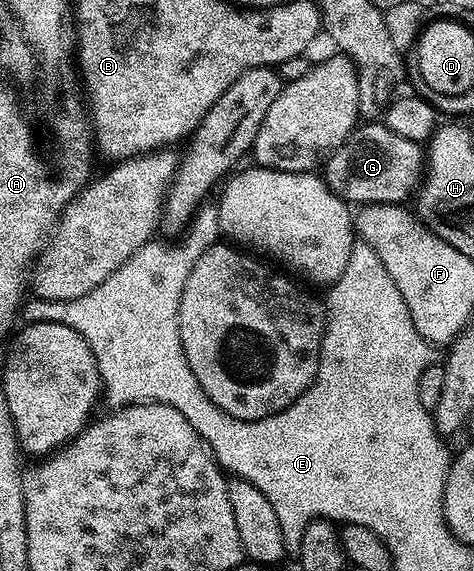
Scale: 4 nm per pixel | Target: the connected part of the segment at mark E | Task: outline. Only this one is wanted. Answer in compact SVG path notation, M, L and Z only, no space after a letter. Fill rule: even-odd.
M202 204L201 208L194 213L193 220L185 226L183 232L178 236L181 237L178 241L169 242L160 241L160 239L149 241L143 247L139 247L139 251L135 251L135 255L131 255L131 259L127 259L127 263L123 263L107 279L103 279L103 283L99 287L87 291L87 295L83 295L74 301L26 300L21 306L20 320L25 323L54 321L79 331L79 335L83 335L83 339L95 355L97 370L101 372L103 393L104 396L109 396L110 406L120 407L122 405L136 405L146 401L157 401L160 405L175 407L175 411L179 411L179 415L183 415L183 419L187 419L187 423L191 423L191 427L195 427L198 435L205 440L207 447L213 453L213 457L217 460L217 464L221 466L226 474L232 475L234 478L240 478L242 481L249 481L271 501L271 506L274 507L275 513L279 517L286 554L293 555L294 553L294 555L297 555L301 553L303 531L308 527L310 521L324 519L330 523L338 523L337 521L345 523L350 520L349 509L351 512L357 513L356 525L367 527L371 531L375 531L375 535L380 537L389 537L389 541L393 541L393 545L397 545L397 549L405 549L405 545L401 545L401 541L417 541L417 537L409 537L409 529L417 529L417 525L425 525L425 533L433 533L433 537L445 537L445 533L441 533L441 518L445 516L445 480L449 474L451 453L445 450L444 444L446 442L433 423L432 412L425 409L423 403L419 403L419 387L417 386L419 375L423 375L423 371L428 365L434 364L433 352L435 352L435 349L430 342L423 339L423 335L419 335L419 331L407 311L407 303L403 303L403 295L399 295L399 287L395 287L391 275L387 275L387 267L383 267L379 255L375 255L375 251L366 241L358 240L354 244L353 254L347 263L347 271L343 271L340 279L328 290L329 301L327 297L325 338L321 341L321 358L319 359L319 367L313 384L307 387L307 391L303 391L303 395L299 395L299 399L295 399L295 403L291 403L283 411L258 421L240 421L231 415L227 415L227 411L223 411L215 403L211 403L211 399L203 391L203 387L199 387L199 379L195 379L195 375L185 358L185 352L181 346L181 336L179 335L179 323L177 322L179 319L179 303L183 295L183 287L187 283L187 275L191 275L196 261L211 246L218 244L221 236L222 231L219 227L216 204ZM106 291L112 291L114 297L121 300L122 305L127 307L123 315L126 319L132 321L129 325L129 337L125 337L125 345L121 345L121 337L117 337L117 329L113 325L112 316L105 313Z

